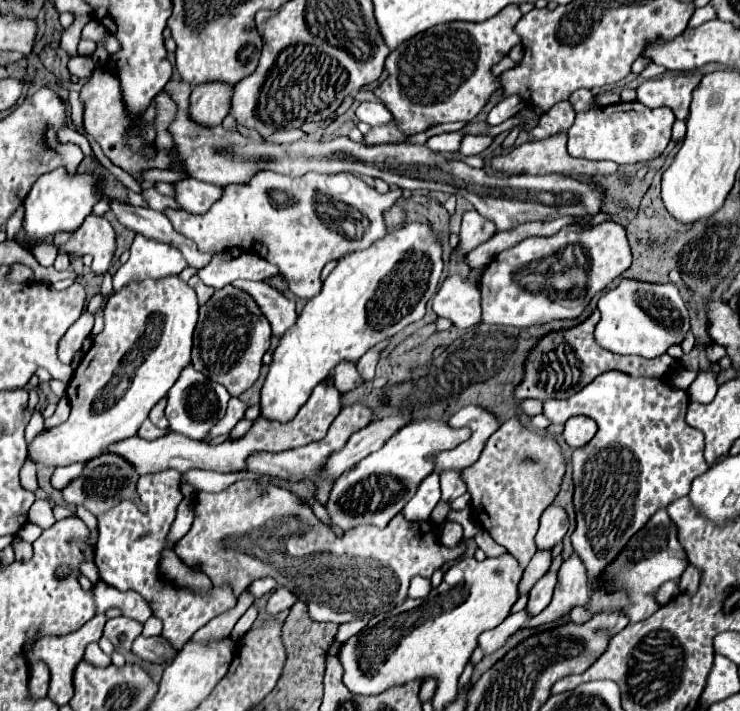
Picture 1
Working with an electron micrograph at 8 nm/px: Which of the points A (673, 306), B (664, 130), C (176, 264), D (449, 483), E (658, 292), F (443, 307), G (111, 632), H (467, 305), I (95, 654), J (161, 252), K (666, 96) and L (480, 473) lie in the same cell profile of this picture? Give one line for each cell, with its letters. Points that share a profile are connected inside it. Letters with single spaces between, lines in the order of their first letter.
A E
B
C J
D
F H
G
I
K
L

